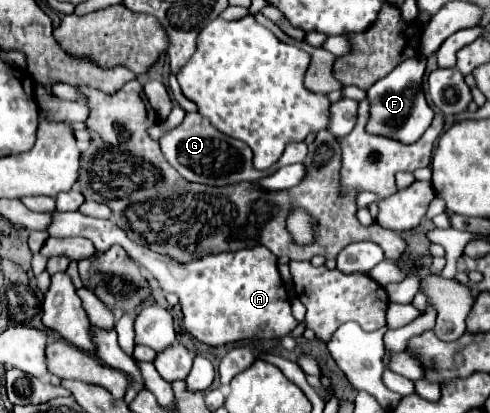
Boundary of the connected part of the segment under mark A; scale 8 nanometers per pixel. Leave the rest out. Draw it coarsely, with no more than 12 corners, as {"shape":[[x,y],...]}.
{"shape":[[52,212],[50,236],[120,244],[180,298],[204,344],[276,340],[298,326],[264,246],[180,264],[112,220]]}

